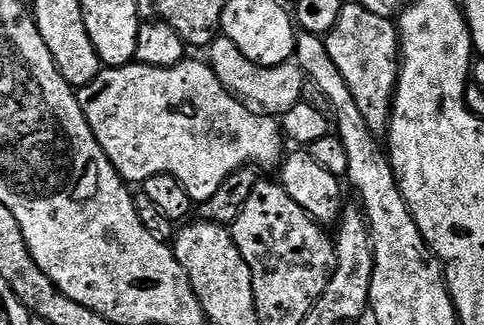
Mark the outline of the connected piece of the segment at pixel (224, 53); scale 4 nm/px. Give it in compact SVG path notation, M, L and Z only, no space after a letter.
M218 35L212 40L211 45L207 46L206 53L208 53L206 64L214 71L218 83L249 109L259 111L273 119L280 119L286 111L290 111L290 107L303 102L303 85L306 78L296 64L262 67L246 59L246 55L242 55L242 51L238 51L238 47L234 47L234 43L230 43L230 39L223 35Z

